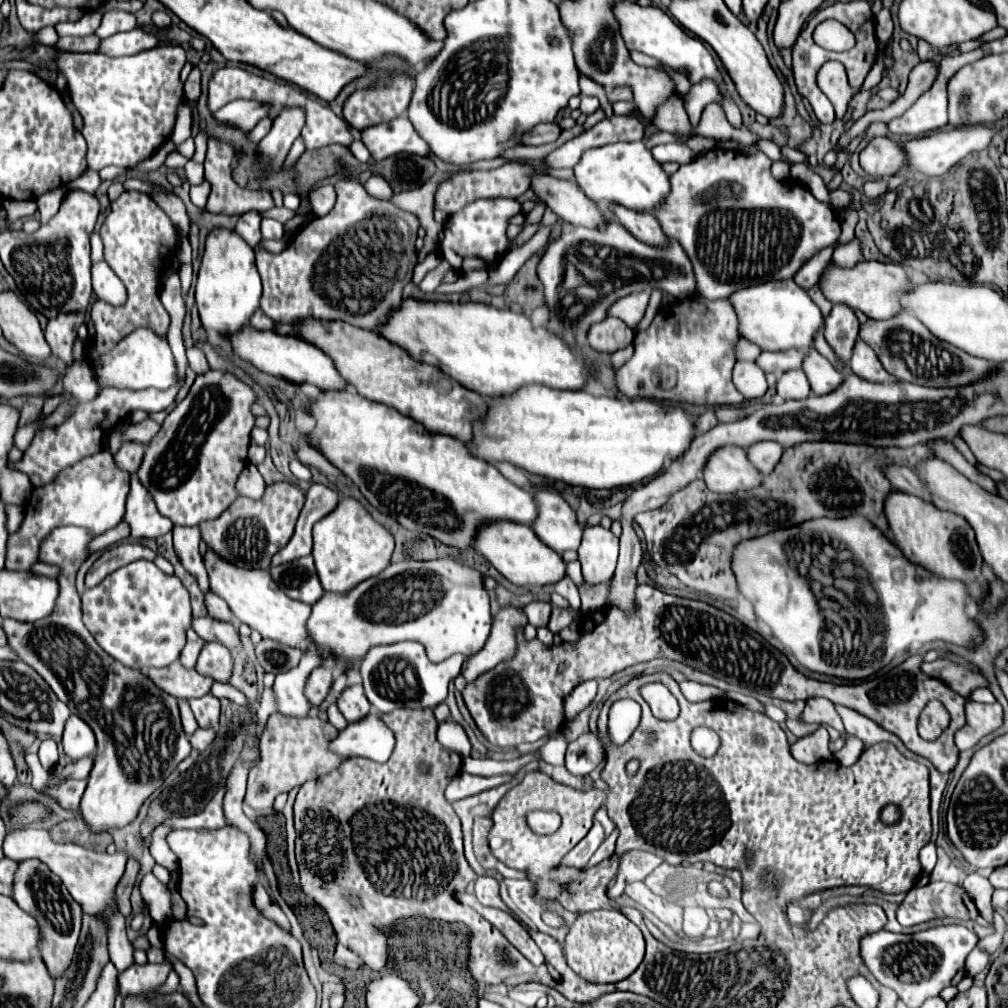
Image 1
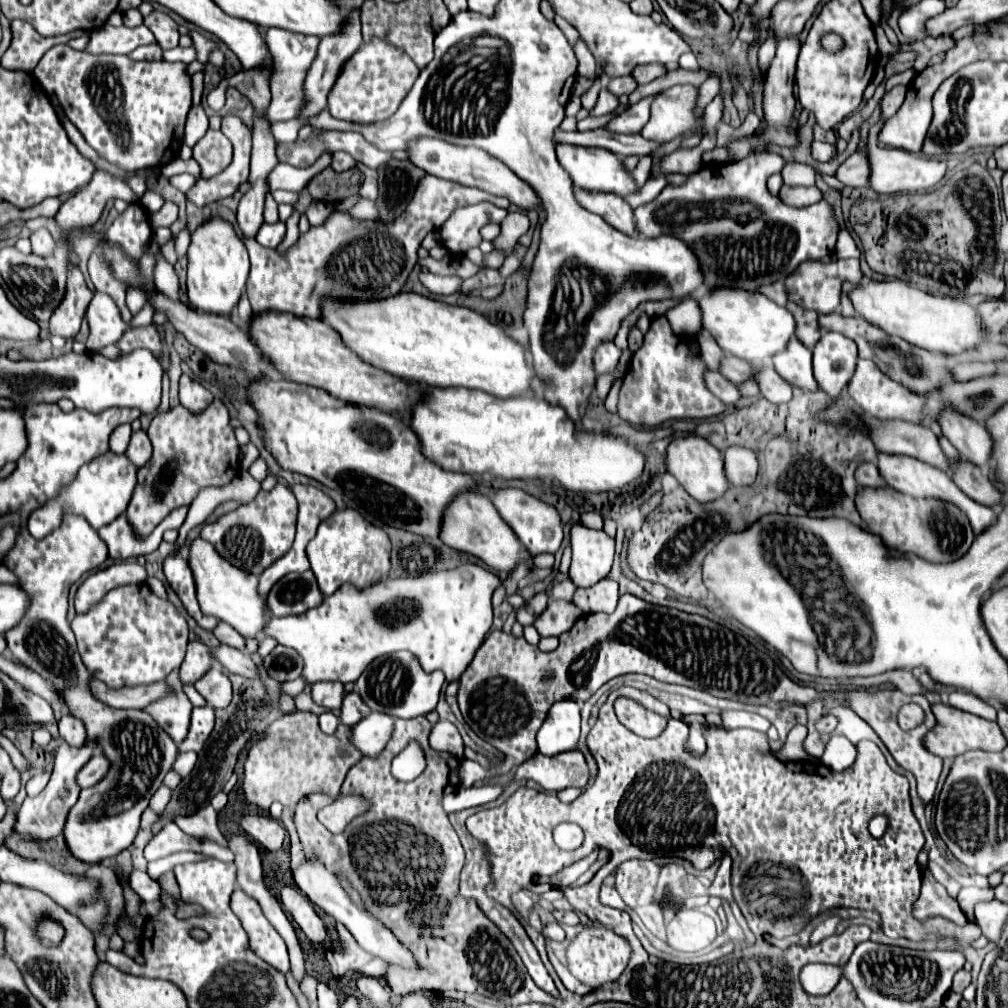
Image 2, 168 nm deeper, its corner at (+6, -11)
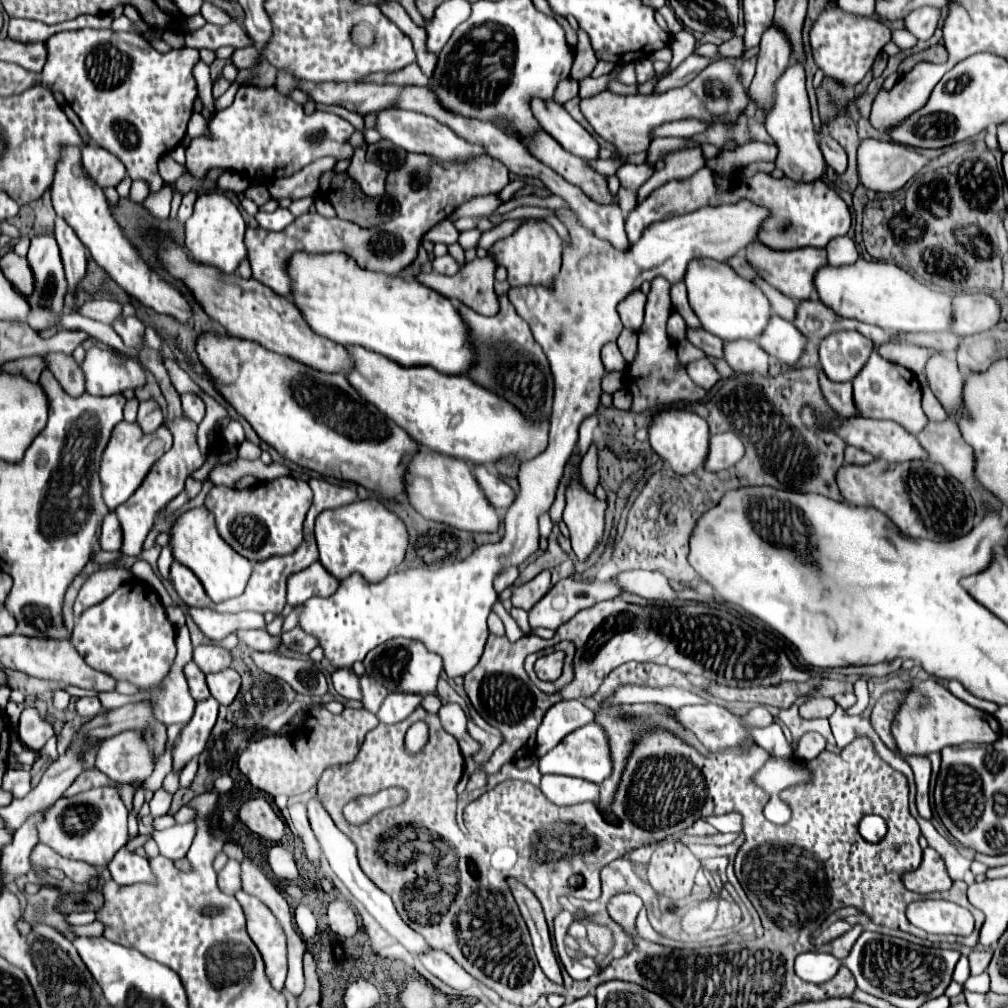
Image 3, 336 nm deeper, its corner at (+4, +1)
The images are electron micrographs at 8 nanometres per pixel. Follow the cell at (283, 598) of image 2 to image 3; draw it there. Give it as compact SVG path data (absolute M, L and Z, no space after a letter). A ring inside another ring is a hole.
M314 562L310 568L290 576L288 582L288 604L296 606L306 602L312 596L332 596L340 586L340 580L334 578L320 562Z

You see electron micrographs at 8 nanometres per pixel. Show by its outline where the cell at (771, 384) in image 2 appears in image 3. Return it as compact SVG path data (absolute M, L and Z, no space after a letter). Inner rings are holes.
M734 340L724 342L724 360L734 372L754 372L768 374L768 354L754 340Z

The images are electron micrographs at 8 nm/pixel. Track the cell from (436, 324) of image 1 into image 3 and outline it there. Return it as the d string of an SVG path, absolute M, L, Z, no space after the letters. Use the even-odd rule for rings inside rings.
M296 252L286 264L286 272L292 282L292 302L300 310L308 326L324 338L336 344L362 346L374 350L402 366L434 366L444 374L466 374L468 364L474 360L474 350L468 342L468 330L458 316L458 308L452 300L420 284L418 280L404 280L400 276L386 276L382 272L370 272L360 268L348 254L312 254Z

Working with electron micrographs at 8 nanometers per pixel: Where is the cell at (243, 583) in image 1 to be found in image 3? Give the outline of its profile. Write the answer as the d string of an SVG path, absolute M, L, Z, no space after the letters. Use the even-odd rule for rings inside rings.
M206 506L192 508L180 514L180 518L170 528L170 546L172 546L174 560L190 568L198 576L198 580L202 582L202 586L206 588L208 596L212 596L214 602L224 602L244 592L246 582L252 572L252 564L244 556L234 552L220 538L216 524L214 524L214 514Z

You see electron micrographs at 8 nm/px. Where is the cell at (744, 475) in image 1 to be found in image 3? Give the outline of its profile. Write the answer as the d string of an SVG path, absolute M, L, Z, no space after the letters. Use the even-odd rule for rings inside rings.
M672 406L672 408L660 410L652 416L652 424L648 428L648 442L660 458L666 458L670 462L674 472L690 474L690 472L702 468L702 464L706 460L710 432L708 432L706 420L702 420L694 412Z

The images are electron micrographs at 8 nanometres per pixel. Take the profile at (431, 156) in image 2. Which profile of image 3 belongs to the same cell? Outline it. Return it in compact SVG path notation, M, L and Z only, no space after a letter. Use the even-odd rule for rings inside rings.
M386 108L380 110L376 116L376 126L378 134L384 140L390 140L392 144L408 150L408 152L420 152L420 154L432 154L440 160L456 160L462 162L468 156L478 156L484 154L482 148L478 148L476 144L466 144L466 140L454 136L454 132L450 132L450 128L434 122L430 116L422 116L418 112L410 112L410 110L400 110L400 108Z

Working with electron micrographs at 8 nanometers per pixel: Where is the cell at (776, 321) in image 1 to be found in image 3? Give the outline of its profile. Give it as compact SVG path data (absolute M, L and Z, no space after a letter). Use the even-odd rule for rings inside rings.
M690 260L684 276L684 284L688 290L688 302L692 312L698 316L704 330L722 338L724 342L748 338L756 340L772 314L770 302L750 280L740 278L726 262L716 260Z

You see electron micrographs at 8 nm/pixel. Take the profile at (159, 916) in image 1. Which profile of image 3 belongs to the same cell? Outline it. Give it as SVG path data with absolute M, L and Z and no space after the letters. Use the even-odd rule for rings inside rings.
M122 846L116 852L108 870L112 874L112 880L120 886L130 886L130 884L140 884L140 882L152 882L154 880L150 860L136 854L136 852L130 852L126 846Z

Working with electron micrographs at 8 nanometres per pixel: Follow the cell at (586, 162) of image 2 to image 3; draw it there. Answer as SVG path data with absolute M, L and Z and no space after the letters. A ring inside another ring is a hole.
M532 98L530 108L542 130L546 130L564 150L582 160L598 158L598 142L554 100Z

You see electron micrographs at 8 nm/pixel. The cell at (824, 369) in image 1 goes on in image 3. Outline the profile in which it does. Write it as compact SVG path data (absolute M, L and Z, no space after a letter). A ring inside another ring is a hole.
M778 314L770 316L770 322L762 336L758 338L758 344L776 360L794 364L804 352L804 336L794 328L792 322L782 320Z

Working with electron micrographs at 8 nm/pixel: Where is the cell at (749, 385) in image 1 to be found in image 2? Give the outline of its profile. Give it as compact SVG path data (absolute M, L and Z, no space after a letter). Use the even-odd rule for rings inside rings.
M706 372L706 384L708 384L708 388L712 390L712 394L716 394L722 402L726 402L726 404L736 404L740 398L742 398L742 394L740 394L740 388L738 388L738 384L734 384L734 382L730 382L730 380L726 380L722 374L718 374L718 372Z

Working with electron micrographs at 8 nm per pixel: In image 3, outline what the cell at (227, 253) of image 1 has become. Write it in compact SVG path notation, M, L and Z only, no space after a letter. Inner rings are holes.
M202 192L194 204L194 214L186 220L186 248L200 264L210 264L222 270L224 274L236 272L238 264L246 258L244 246L244 232L246 224L236 208L236 204L222 192Z

